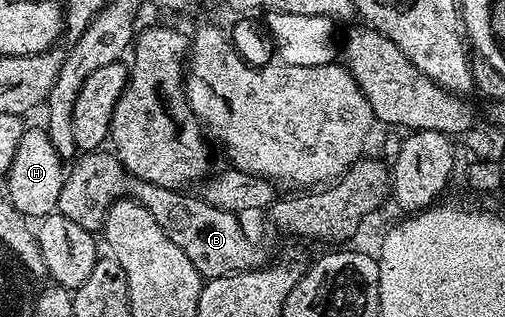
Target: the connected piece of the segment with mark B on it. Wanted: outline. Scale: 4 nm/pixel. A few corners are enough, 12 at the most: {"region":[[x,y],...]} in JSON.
{"region":[[81,153],[56,210],[93,232],[131,195],[201,279],[265,265],[239,213]]}

